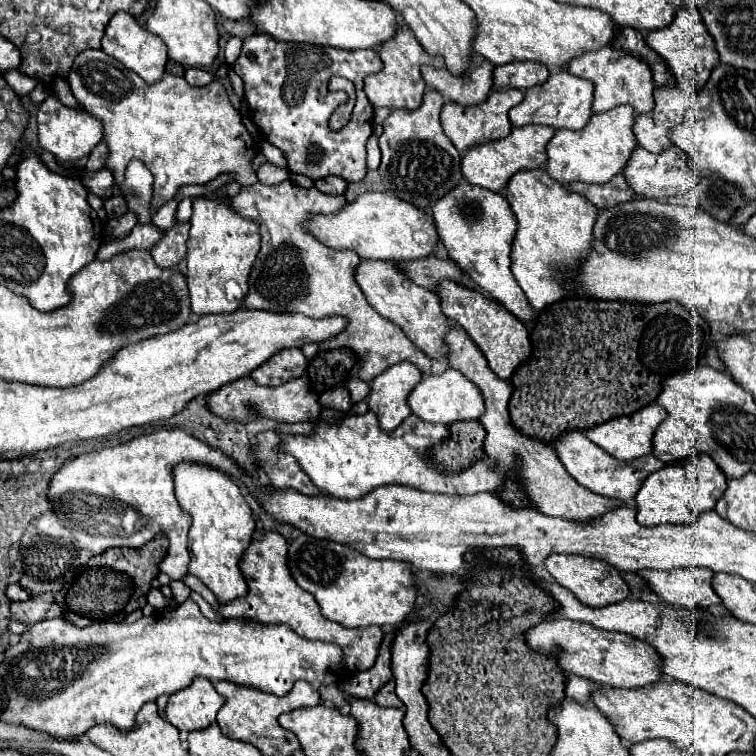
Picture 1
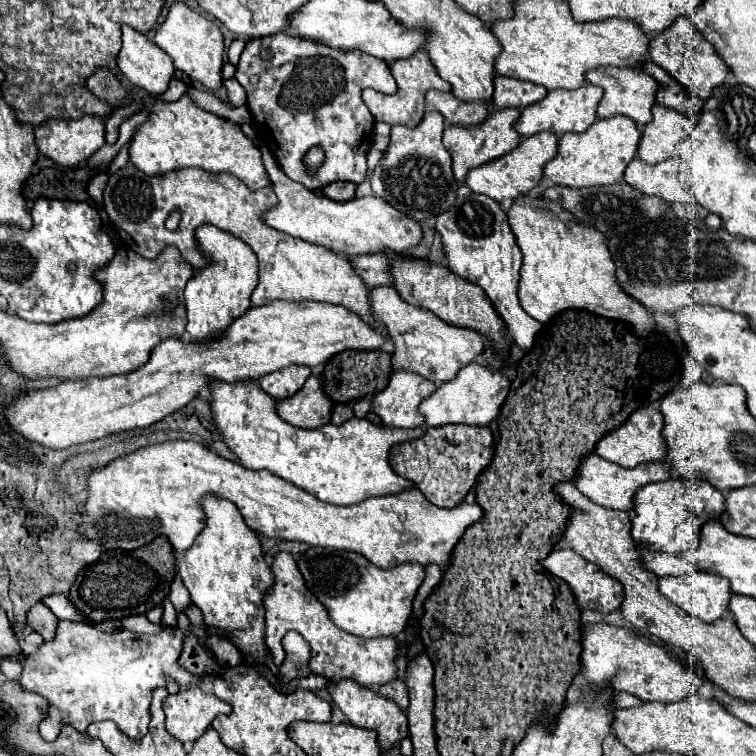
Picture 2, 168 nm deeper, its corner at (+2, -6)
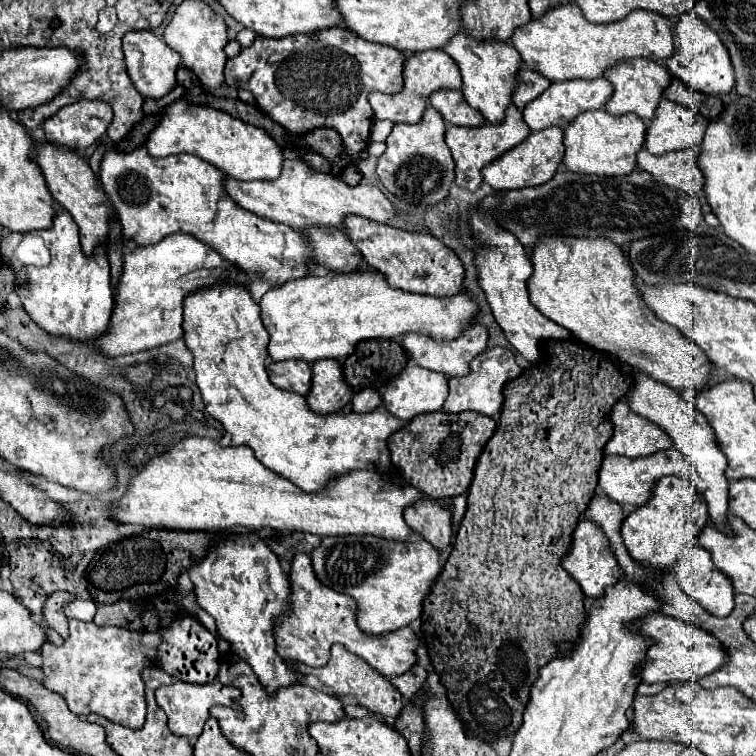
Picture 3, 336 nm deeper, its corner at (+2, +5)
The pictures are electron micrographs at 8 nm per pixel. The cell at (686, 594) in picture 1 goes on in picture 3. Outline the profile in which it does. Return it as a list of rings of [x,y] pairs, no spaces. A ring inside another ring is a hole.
[[[697,543],[689,549],[689,553],[685,553],[685,557],[681,557],[681,561],[673,567],[669,569],[669,572],[674,581],[689,595],[689,597],[693,597],[693,599],[697,599],[699,601],[699,605],[703,607],[703,609],[707,609],[711,615],[715,615],[715,617],[727,617],[731,611],[733,611],[733,597],[735,597],[735,593],[733,593],[733,585],[731,585],[731,581],[729,581],[729,577],[725,577],[725,573],[721,573],[715,565],[713,565],[713,561],[711,561],[711,553],[707,551],[707,549],[703,549],[703,547],[696,548]]]

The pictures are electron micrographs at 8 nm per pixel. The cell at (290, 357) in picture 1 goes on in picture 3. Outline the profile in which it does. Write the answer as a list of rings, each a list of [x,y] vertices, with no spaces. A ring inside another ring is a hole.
[[[271,361],[267,373],[271,383],[283,391],[307,395],[311,389],[311,365],[305,361]]]

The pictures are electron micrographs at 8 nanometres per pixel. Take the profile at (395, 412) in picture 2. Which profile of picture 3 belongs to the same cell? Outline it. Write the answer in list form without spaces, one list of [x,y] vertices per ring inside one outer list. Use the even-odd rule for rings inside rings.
[[[409,363],[389,385],[387,391],[383,393],[383,405],[397,417],[401,417],[403,421],[411,421],[413,417],[421,415],[421,413],[433,413],[439,411],[447,399],[449,393],[449,385],[447,385],[447,377],[443,373],[437,371],[429,371],[423,369],[415,363]]]

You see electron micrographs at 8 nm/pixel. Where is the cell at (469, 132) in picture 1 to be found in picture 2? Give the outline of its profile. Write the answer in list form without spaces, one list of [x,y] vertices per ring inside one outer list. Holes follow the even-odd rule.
[[[519,108],[493,110],[487,120],[483,120],[481,124],[475,124],[471,128],[447,124],[447,128],[443,132],[443,144],[445,144],[445,148],[449,150],[449,154],[453,158],[453,174],[457,178],[457,182],[463,182],[465,174],[471,168],[481,166],[481,164],[485,164],[489,160],[495,160],[495,158],[511,152],[519,144],[519,134],[513,128],[515,120],[519,118],[519,112],[521,112]]]

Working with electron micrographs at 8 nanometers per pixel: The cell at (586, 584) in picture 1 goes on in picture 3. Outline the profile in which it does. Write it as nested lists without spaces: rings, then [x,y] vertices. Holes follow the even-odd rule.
[[[581,517],[579,525],[577,525],[577,529],[573,533],[571,551],[563,559],[563,567],[567,569],[567,573],[571,573],[571,577],[581,585],[583,593],[587,597],[591,597],[591,599],[601,597],[605,593],[605,589],[615,585],[623,575],[623,571],[621,571],[621,567],[619,567],[619,563],[617,563],[617,559],[613,555],[613,547],[609,545],[609,539],[601,531],[603,529],[597,523]]]

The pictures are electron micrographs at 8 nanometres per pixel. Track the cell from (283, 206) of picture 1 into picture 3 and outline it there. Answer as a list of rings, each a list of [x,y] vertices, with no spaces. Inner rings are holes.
[[[145,145],[135,147],[133,151],[119,151],[111,149],[103,153],[101,165],[99,165],[99,179],[117,209],[119,221],[123,225],[123,235],[137,245],[153,245],[161,241],[163,237],[171,233],[189,233],[197,237],[199,241],[205,241],[209,247],[219,249],[219,253],[235,263],[239,269],[247,273],[251,281],[261,279],[261,281],[277,281],[277,283],[287,283],[299,277],[305,277],[309,267],[307,263],[309,257],[309,245],[307,239],[281,223],[263,219],[259,215],[253,215],[245,209],[241,209],[237,203],[233,203],[225,191],[223,191],[223,179],[227,175],[221,173],[219,169],[213,169],[213,165],[201,161],[195,155],[169,155],[169,157],[151,157],[145,149]]]

